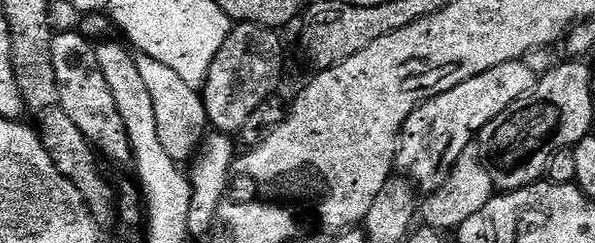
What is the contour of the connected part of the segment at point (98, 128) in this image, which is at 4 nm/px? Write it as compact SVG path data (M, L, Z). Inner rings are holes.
M78 29L75 30L67 30L64 34L56 33L51 39L53 68L57 72L61 108L65 108L65 116L69 116L69 120L73 120L77 128L81 128L87 141L104 159L107 157L115 166L130 167L135 157L129 144L129 132L125 132L125 120L121 120L121 112L117 112L113 92L109 92L109 84L105 84L105 76L97 64L92 39Z

